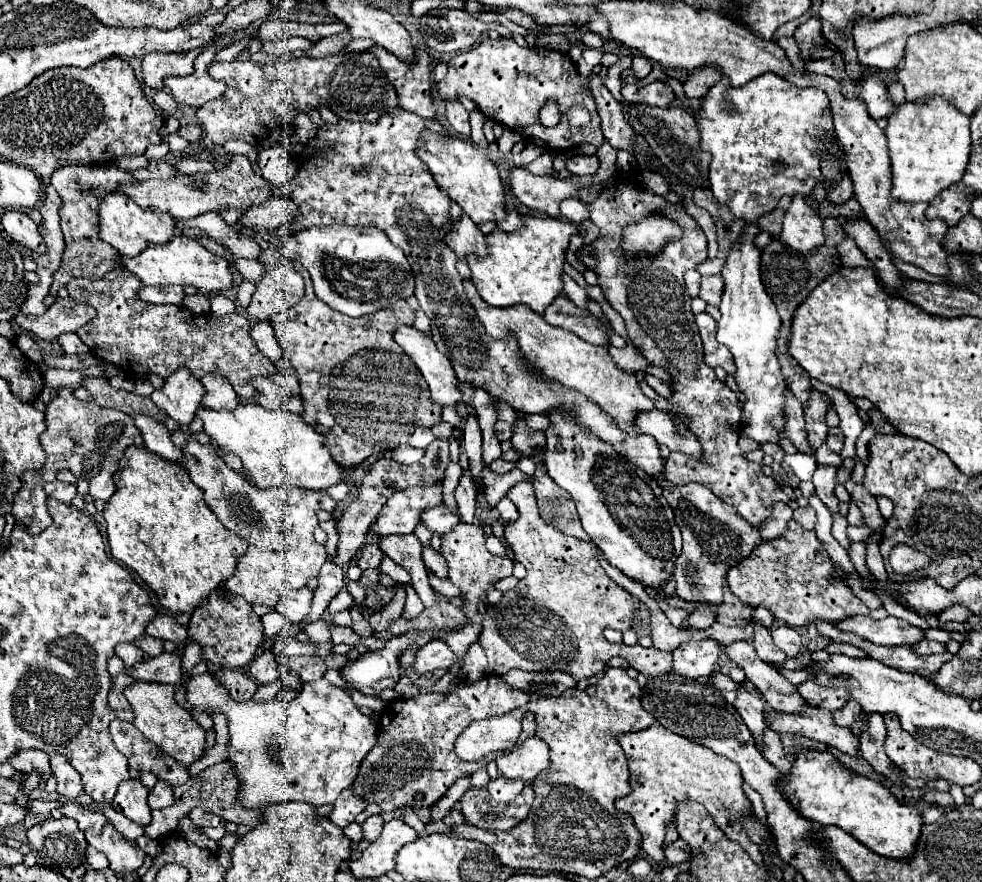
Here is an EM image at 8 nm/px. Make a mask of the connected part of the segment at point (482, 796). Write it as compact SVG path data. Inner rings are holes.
M525 784L521 794L511 802L495 802L487 794L487 788L469 788L461 796L459 808L469 824L489 832L499 832L511 830L527 818L533 804L533 796L535 794L529 784Z

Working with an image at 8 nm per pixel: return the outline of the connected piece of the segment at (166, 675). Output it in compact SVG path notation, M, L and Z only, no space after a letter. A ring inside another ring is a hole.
M163 652L147 662L137 662L135 666L125 668L125 674L135 676L137 680L161 682L161 684L177 684L181 680L181 662L183 656L177 652Z

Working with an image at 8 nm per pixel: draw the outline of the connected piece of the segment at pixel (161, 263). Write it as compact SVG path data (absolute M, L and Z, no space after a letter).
M175 236L165 246L149 244L135 258L119 256L119 264L131 274L135 274L145 286L169 286L169 284L189 286L191 284L199 288L201 294L213 294L217 290L225 290L231 286L231 280L233 280L233 274L229 270L229 260L211 254L197 240L189 236Z

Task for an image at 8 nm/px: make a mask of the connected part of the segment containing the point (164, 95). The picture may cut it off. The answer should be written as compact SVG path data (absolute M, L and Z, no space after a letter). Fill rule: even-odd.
M159 90L155 94L155 104L162 111L167 111L167 109L174 111L178 107L178 104L173 100L173 96L163 90Z

